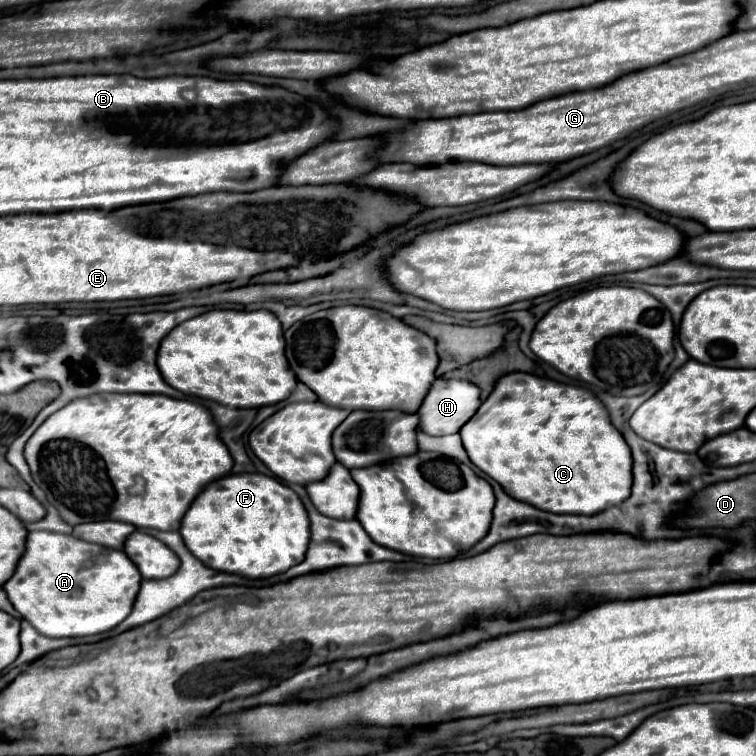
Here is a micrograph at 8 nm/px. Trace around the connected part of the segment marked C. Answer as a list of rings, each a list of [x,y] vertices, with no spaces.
[[[511,372],[497,380],[489,398],[461,428],[461,438],[471,462],[489,478],[499,482],[509,496],[525,500],[553,514],[597,514],[629,498],[631,452],[625,438],[613,428],[601,400],[583,386],[564,384],[535,374]]]

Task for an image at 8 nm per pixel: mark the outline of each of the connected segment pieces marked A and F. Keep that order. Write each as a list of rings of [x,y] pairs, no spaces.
[[[35,530],[27,536],[27,550],[3,590],[13,608],[43,636],[77,638],[115,628],[133,608],[141,586],[137,566],[121,550],[77,540],[69,534]]]
[[[229,474],[205,490],[181,520],[185,546],[209,568],[245,578],[269,578],[287,572],[305,558],[309,518],[299,496],[263,474]]]

